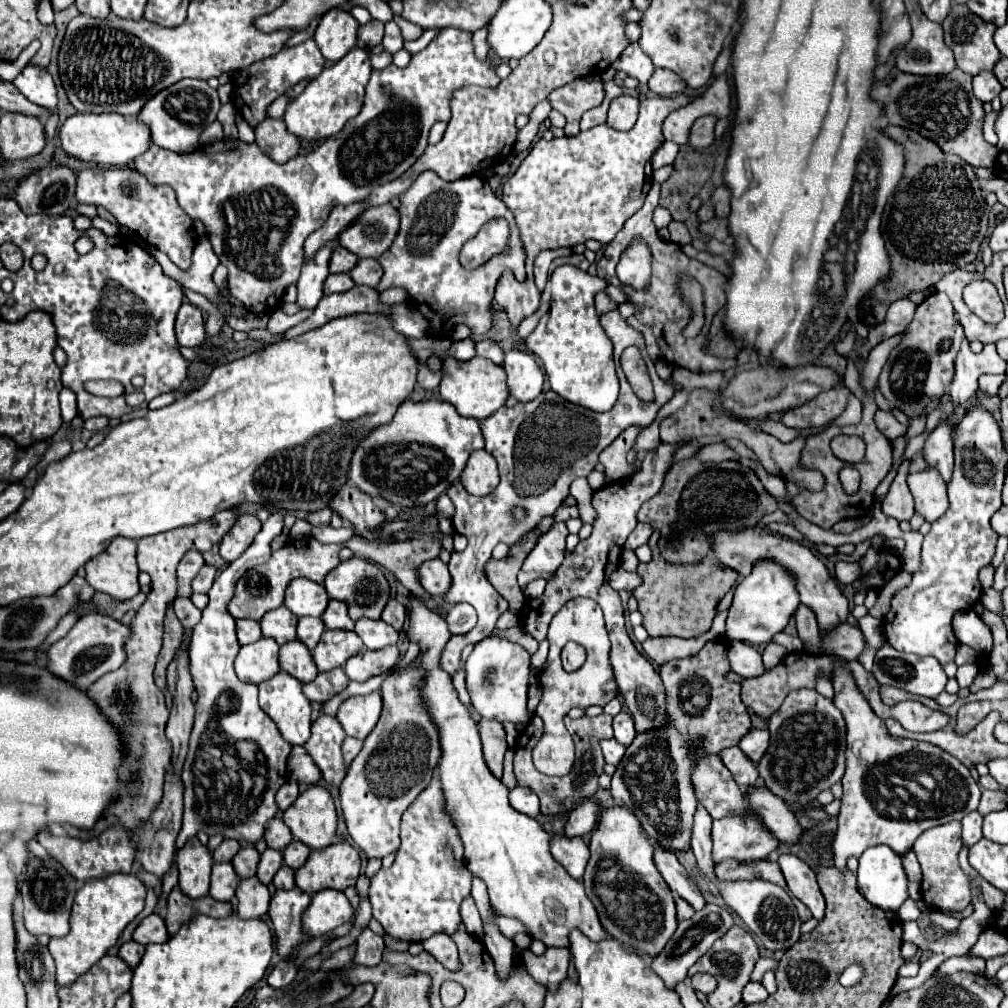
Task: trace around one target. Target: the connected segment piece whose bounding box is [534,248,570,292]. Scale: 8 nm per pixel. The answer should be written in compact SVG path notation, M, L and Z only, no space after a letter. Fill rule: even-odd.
M570 248L544 250L536 256L536 260L534 260L534 278L536 278L536 286L538 286L540 292L544 292L544 286L546 286L546 280L548 280L548 264L558 256L566 256L564 250L570 250Z

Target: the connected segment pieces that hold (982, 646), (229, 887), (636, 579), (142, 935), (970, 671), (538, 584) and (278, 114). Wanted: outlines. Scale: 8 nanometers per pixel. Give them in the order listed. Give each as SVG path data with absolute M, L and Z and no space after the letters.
M974 610L956 612L952 620L954 634L960 644L968 644L978 654L988 654L992 650L992 632L990 628L976 616Z
M230 862L226 864L214 864L212 866L212 884L210 884L210 896L214 900L232 900L236 894L236 886L238 886L240 878L236 876L234 868Z
M618 568L612 576L610 576L610 586L614 590L634 590L642 584L642 578L636 572L626 572L622 568Z
M150 914L146 916L134 930L132 934L132 940L142 944L142 946L148 946L148 944L162 944L168 940L168 932L166 932L166 926L164 926L164 920L162 916L158 914Z
M980 662L958 666L956 680L958 680L960 688L968 688L968 686L974 682L974 678L976 678L976 674L978 674L978 672L980 672Z
M536 578L536 580L528 582L528 584L524 586L524 590L522 590L522 592L524 592L524 596L526 596L526 598L538 598L538 596L542 596L544 588L546 588L546 580Z
M280 96L276 102L272 102L272 104L270 104L270 108L268 108L268 116L270 116L270 118L282 118L282 116L284 116L284 108L286 108L286 104L288 104L288 100L290 100L290 98Z

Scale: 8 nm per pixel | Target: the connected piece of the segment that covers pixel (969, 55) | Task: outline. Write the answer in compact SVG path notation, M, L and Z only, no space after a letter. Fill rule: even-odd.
M954 4L952 10L950 10L950 16L946 16L946 20L942 22L942 28L944 28L944 42L954 52L956 66L962 72L976 76L982 70L992 70L994 64L1000 60L1000 52L998 52L996 44L992 42L996 26L990 24L990 22L984 22L982 18L972 14L966 4Z

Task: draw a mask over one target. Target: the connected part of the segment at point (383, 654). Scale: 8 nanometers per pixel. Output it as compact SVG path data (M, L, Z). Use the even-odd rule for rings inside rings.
M386 646L380 650L360 650L344 664L344 672L350 680L366 682L372 676L380 676L398 664L398 648Z

